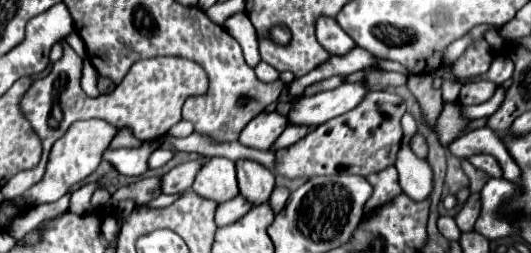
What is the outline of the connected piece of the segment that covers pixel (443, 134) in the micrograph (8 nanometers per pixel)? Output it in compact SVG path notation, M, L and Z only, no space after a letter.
M450 102L444 104L444 112L438 118L438 140L442 146L448 146L454 138L458 138L460 130L468 124L468 120L462 120L460 116L460 104Z

